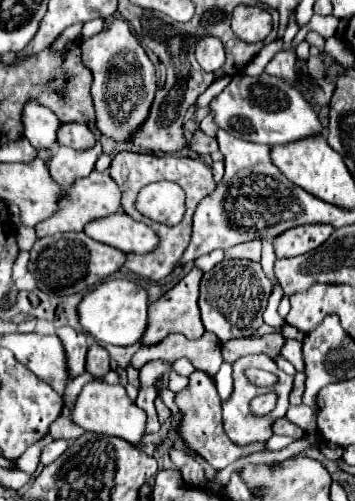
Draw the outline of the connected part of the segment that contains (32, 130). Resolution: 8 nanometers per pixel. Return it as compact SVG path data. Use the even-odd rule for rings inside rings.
M30 100L24 104L22 110L22 132L24 138L30 140L34 148L50 148L56 142L56 130L60 126L60 120L52 110L44 108L36 100Z

